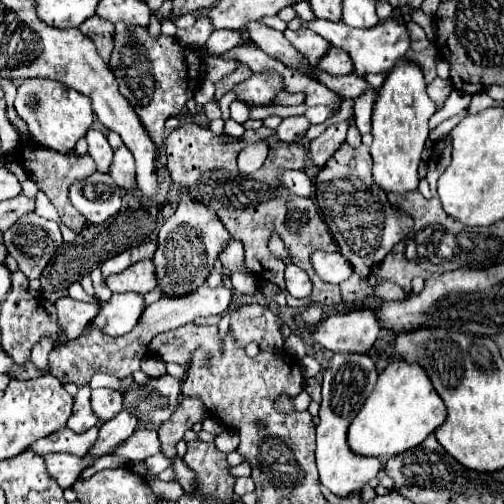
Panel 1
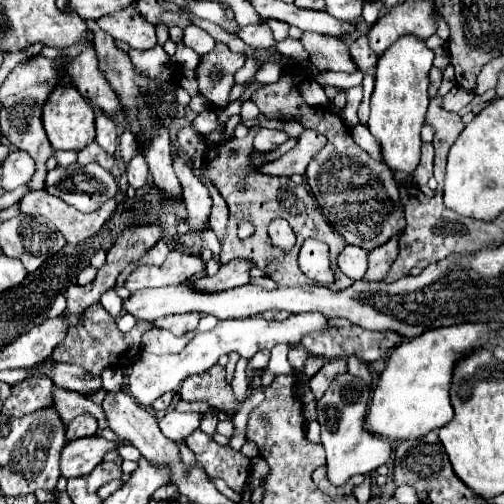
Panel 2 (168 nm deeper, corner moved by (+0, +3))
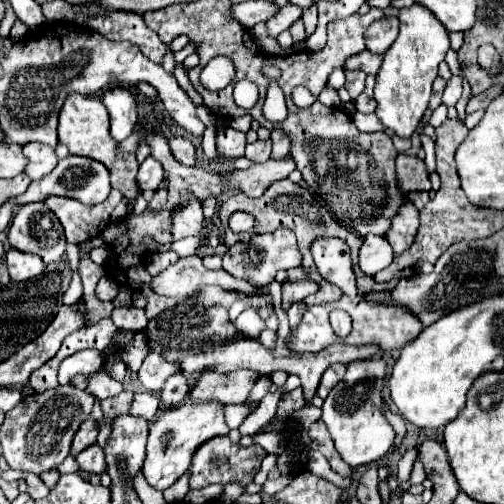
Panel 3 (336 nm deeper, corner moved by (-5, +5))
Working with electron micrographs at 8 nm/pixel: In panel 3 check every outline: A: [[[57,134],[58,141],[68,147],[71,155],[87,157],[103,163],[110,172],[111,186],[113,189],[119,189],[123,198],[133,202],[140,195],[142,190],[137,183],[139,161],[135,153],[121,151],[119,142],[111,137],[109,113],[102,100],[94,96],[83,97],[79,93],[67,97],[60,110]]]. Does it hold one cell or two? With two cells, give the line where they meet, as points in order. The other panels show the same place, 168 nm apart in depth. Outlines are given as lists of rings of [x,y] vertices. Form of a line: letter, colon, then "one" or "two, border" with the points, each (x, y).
A: one

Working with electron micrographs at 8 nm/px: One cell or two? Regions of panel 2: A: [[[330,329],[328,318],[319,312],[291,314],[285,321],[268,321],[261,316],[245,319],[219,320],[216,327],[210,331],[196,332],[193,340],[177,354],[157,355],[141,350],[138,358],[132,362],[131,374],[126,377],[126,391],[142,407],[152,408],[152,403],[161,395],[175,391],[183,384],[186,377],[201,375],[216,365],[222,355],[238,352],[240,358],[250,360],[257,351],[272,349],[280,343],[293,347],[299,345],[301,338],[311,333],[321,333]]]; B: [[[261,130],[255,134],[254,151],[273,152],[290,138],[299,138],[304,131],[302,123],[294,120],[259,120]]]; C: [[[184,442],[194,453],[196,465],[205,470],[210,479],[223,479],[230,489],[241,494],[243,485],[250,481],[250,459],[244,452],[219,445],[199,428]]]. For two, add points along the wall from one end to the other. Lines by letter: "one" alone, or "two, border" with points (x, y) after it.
A: one
B: two, border (261, 128), (282, 129), (290, 137)
C: one

